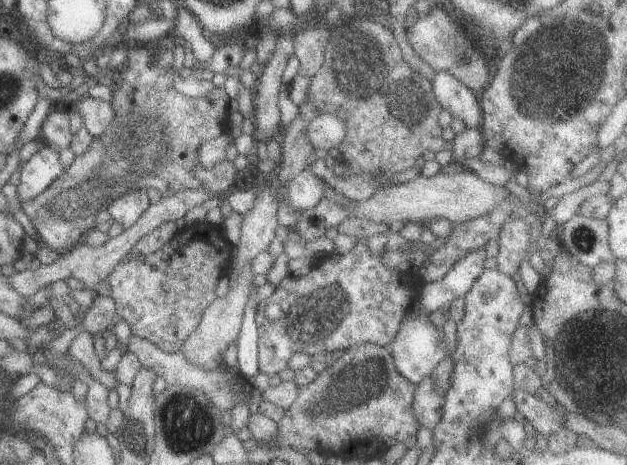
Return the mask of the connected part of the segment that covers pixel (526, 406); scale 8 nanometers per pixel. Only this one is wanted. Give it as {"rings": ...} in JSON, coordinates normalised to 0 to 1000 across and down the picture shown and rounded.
{"rings":[[[818,839],[815,862],[821,871],[823,884],[847,912],[853,933],[876,938],[885,923],[898,916],[895,897],[896,877],[876,875],[866,854],[852,852],[841,841]]]}

